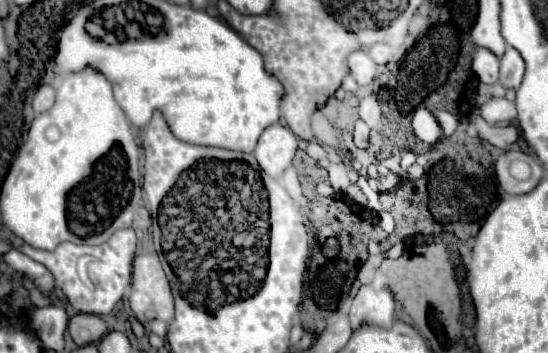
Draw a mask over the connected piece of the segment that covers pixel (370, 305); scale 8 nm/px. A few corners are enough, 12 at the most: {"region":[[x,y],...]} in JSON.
{"region":[[361,287],[349,319],[391,327],[395,299],[391,289]]}

